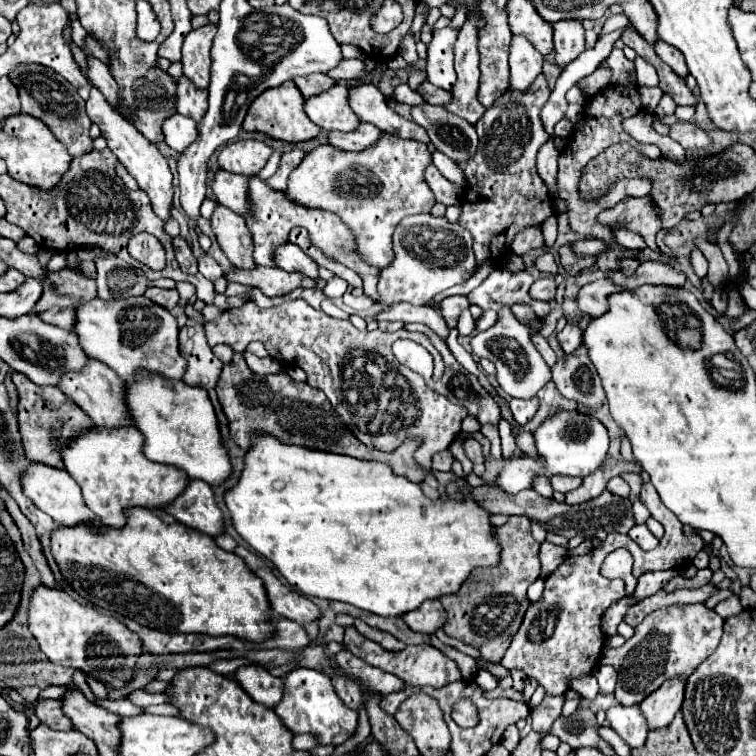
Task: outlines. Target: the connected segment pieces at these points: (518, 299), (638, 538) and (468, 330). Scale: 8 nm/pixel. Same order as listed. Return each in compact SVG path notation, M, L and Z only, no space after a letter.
M495 269L477 289L473 289L467 297L469 303L479 305L481 309L499 309L503 305L511 307L513 303L529 303L537 317L545 317L549 313L549 305L543 301L535 301L529 297L529 273L509 273L505 269Z
M635 525L629 531L629 537L635 539L635 543L639 543L643 549L655 549L659 545L659 539L649 531L647 525Z
M465 309L461 315L459 315L459 323L457 323L457 329L461 335L471 335L475 331L475 321L471 317L471 311Z

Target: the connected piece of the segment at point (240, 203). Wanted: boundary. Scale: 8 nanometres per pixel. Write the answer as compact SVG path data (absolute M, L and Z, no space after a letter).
M219 167L209 179L209 187L213 189L219 203L247 217L247 177Z

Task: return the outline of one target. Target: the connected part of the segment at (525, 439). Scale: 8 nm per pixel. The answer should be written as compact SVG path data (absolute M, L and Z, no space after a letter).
M517 431L517 447L523 451L523 453L527 453L529 457L531 457L531 451L537 451L535 447L531 447L531 445L535 445L535 441L533 441L533 435L531 433L525 433L525 431Z

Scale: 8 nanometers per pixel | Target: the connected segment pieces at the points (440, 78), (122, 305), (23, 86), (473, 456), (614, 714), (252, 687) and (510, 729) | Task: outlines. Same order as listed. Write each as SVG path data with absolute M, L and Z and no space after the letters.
M455 27L439 29L433 33L433 41L427 47L427 81L443 89L453 89L457 79L453 69L453 45L457 35L459 31Z
M145 295L111 301L93 297L91 301L77 305L73 331L77 333L85 355L109 365L123 381L131 383L135 371L141 367L153 373L163 373L167 379L183 377L187 363L177 349L177 321L165 307L151 303Z
M39 63L19 65L15 71L9 73L9 79L19 89L21 111L41 119L53 131L53 135L67 147L71 157L81 157L83 153L89 153L93 149L93 143L89 137L91 121L85 115L83 99L79 97L77 89L69 81L65 81L59 73Z
M465 439L463 443L465 455L473 461L473 463L483 463L483 453L481 453L481 445L475 439Z
M623 705L611 707L607 711L607 721L611 723L611 729L617 731L617 735L631 749L639 749L645 745L647 723L645 723L637 705L633 705L633 707L623 707Z
M259 665L239 667L235 671L235 679L247 691L247 695L251 695L251 699L267 707L275 707L275 703L279 703L283 697L283 681Z
M512 724L507 727L501 740L501 744L511 753L520 740L520 731L518 730L516 724Z

